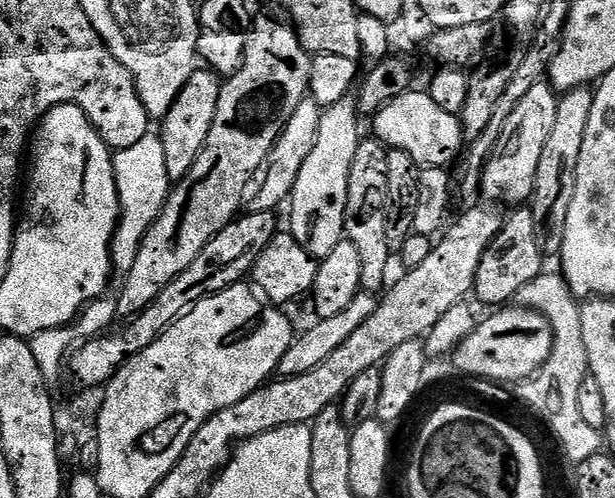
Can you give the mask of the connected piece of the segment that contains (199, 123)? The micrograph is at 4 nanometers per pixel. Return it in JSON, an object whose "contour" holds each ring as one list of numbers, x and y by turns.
{"contour":[[197,69,191,74,191,80,181,89,177,101,169,109,169,113,161,121,161,138,165,145,167,172,172,180,184,179,193,169,205,141,209,137,209,129,213,129,213,117,217,117,217,101,221,101,224,80,210,69]]}

